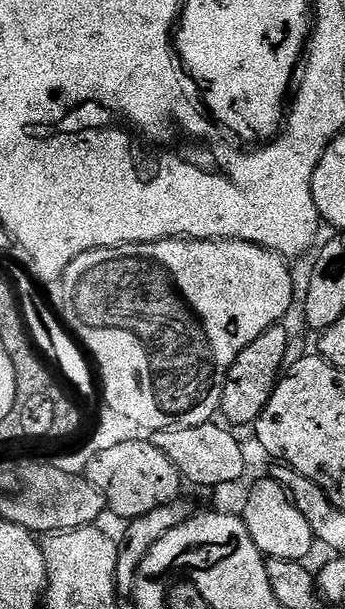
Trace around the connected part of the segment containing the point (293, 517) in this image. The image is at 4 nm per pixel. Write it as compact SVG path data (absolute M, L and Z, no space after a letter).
M263 477L250 487L246 495L246 511L244 518L248 525L248 533L252 533L252 541L260 548L263 556L271 559L309 560L310 550L316 547L314 530L302 510L294 504L294 500L275 479Z

